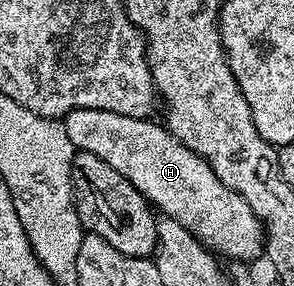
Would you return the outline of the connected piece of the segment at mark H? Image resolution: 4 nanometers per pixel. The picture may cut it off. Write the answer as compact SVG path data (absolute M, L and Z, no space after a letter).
M87 109L73 110L63 119L66 132L76 150L93 152L95 156L101 157L107 165L125 176L154 208L166 218L185 225L205 247L220 256L227 255L239 261L258 260L264 254L266 246L266 230L262 220L256 217L243 197L220 181L219 175L199 154L185 146L164 124L153 122L155 121L151 119L125 117L124 114L108 110Z

